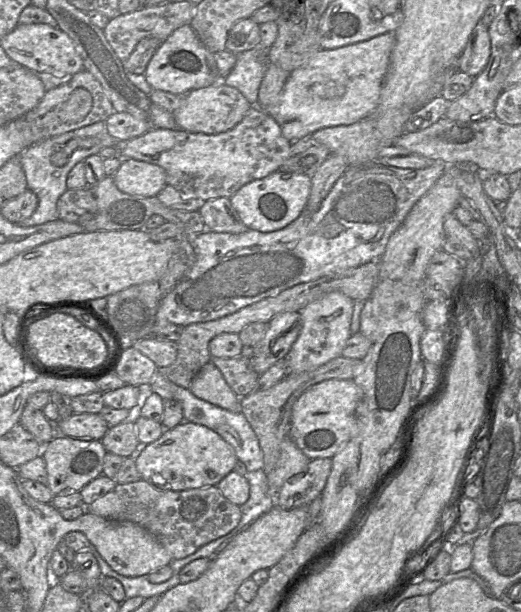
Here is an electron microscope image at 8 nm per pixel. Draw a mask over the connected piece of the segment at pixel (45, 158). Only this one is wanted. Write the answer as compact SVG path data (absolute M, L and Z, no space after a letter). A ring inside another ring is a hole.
M97 122L55 137L46 138L23 151L20 154L20 162L25 172L27 188L37 195L38 206L29 218L21 221L19 225L31 227L58 219L57 201L68 190L66 181L72 168L87 157L99 154L101 148L114 147L118 151L116 148L117 142L118 140L107 132L106 123ZM89 137L98 137L100 145L90 149L79 148L77 138Z

